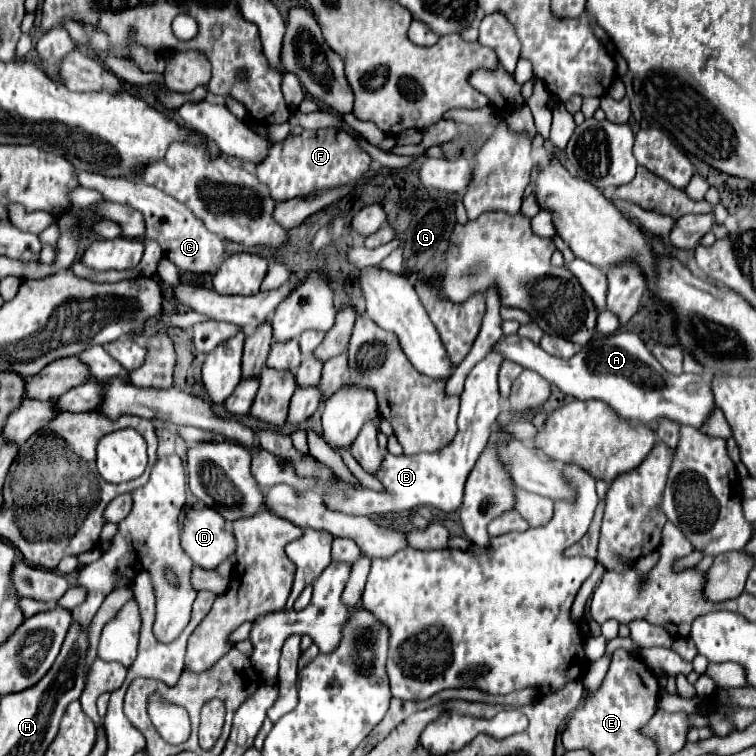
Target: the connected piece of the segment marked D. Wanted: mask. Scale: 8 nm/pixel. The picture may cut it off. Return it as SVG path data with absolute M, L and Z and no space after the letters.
M190 509L182 527L182 549L202 569L218 569L236 549L234 533L226 531L226 521L214 509Z

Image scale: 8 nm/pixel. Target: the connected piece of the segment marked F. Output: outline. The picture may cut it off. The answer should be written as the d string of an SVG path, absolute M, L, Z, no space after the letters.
M328 127L318 131L302 131L300 135L290 135L282 143L270 143L270 153L258 165L256 175L262 183L270 187L270 195L276 201L290 201L310 191L354 183L366 175L370 163L370 155L362 151L346 131Z

